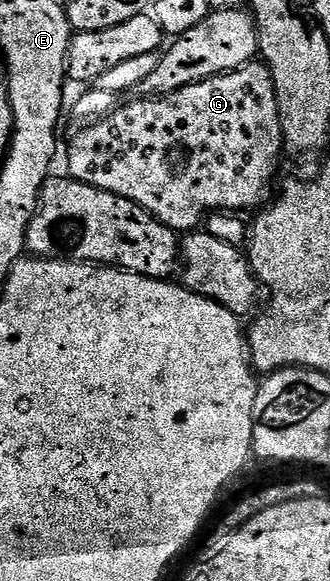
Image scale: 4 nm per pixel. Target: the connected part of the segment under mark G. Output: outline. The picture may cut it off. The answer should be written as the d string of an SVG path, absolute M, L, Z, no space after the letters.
M253 61L233 71L223 71L221 75L210 77L206 81L198 81L194 85L186 85L174 93L163 97L139 97L133 103L121 102L110 114L97 119L91 125L84 125L80 132L72 139L68 147L68 171L71 178L82 181L86 185L94 185L98 189L106 189L115 195L126 197L151 215L161 219L167 227L177 233L191 233L208 219L210 213L244 213L255 212L269 202L268 190L272 187L272 178L280 167L280 150L285 150L284 130L280 127L280 110L276 100L276 90L270 69L263 61Z

